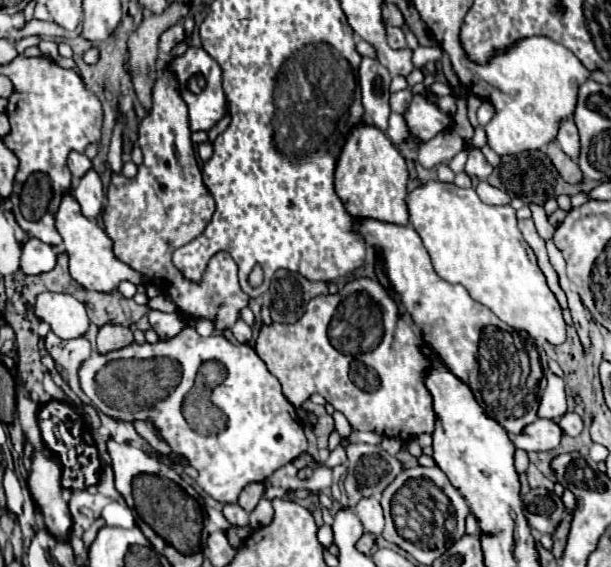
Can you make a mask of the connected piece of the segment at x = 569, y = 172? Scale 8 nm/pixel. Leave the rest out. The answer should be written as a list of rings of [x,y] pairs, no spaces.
[[[551,142],[551,146],[547,146],[547,156],[553,162],[553,166],[557,168],[557,172],[561,174],[561,178],[569,184],[577,184],[583,180],[583,172],[579,168],[579,164],[571,158],[567,158],[567,154],[563,154],[563,150],[559,150],[557,142]]]

